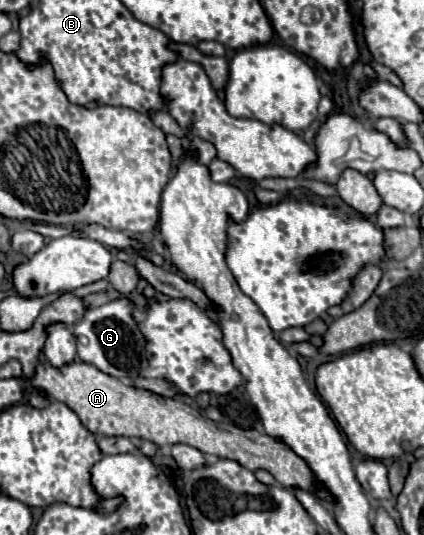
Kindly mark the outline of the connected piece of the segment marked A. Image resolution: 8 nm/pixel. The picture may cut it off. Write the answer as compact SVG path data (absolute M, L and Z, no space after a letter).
M77 360L63 366L61 370L53 368L49 362L39 364L31 386L67 404L79 416L81 424L95 436L125 436L149 440L157 446L183 442L205 454L235 460L249 470L263 468L271 472L275 480L285 488L301 488L313 492L313 472L309 472L309 464L305 464L305 460L301 460L301 456L297 456L287 444L281 444L281 440L273 440L271 436L255 428L240 428L229 420L209 420L197 408L191 408L179 398L165 398L149 390L127 386L121 380L93 368L91 364Z

